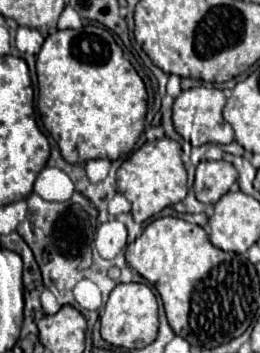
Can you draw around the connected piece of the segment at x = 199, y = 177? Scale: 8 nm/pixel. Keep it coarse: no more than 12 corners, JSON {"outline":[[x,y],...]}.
{"outline":[[202,160],[196,198],[216,204],[236,180],[230,162]]}

